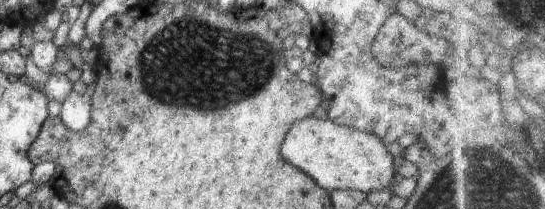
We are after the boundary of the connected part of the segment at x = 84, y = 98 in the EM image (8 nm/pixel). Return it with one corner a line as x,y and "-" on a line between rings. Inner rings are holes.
74,90
65,97
61,105
59,119
71,131
85,129
91,121
92,99
86,93
81,95

